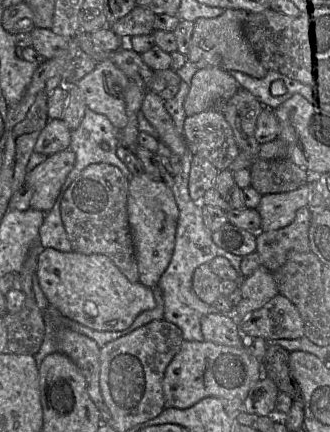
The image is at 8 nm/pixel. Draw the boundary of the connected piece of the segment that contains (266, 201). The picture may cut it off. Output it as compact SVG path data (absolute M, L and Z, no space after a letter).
M307 180L306 184L296 190L263 195L256 208L261 217L260 230L267 232L291 224L297 210L308 206L309 192L309 180Z

